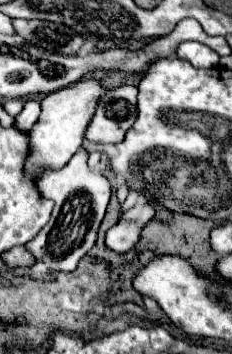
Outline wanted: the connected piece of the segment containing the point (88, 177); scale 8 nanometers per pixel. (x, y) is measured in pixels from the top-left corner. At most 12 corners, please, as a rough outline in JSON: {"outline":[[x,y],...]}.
{"outline":[[80,148],[44,170],[50,222],[26,244],[72,272],[96,242],[112,184]]}

